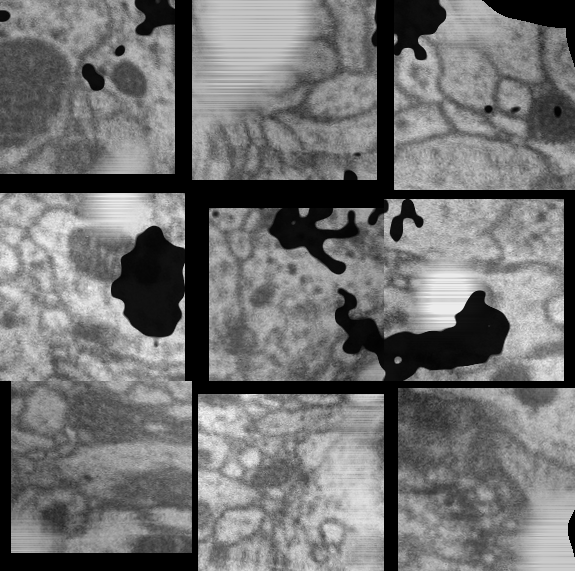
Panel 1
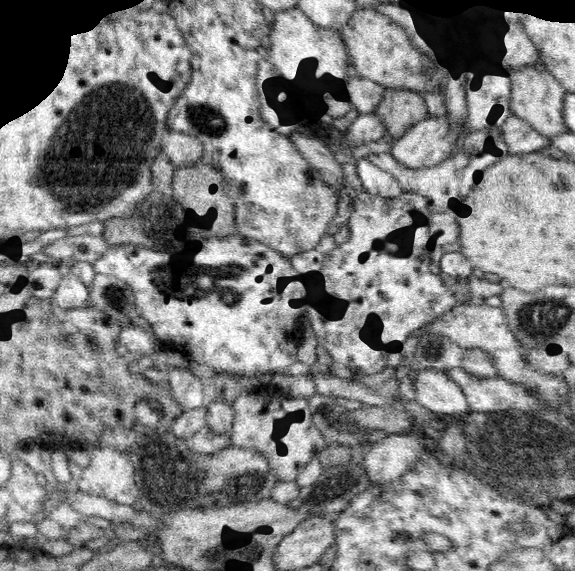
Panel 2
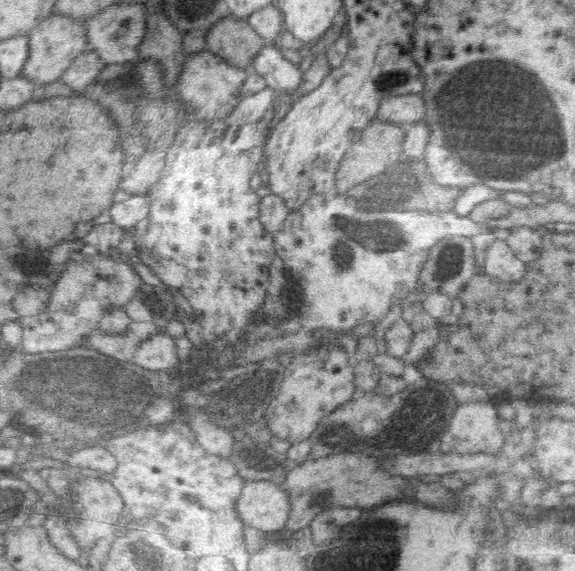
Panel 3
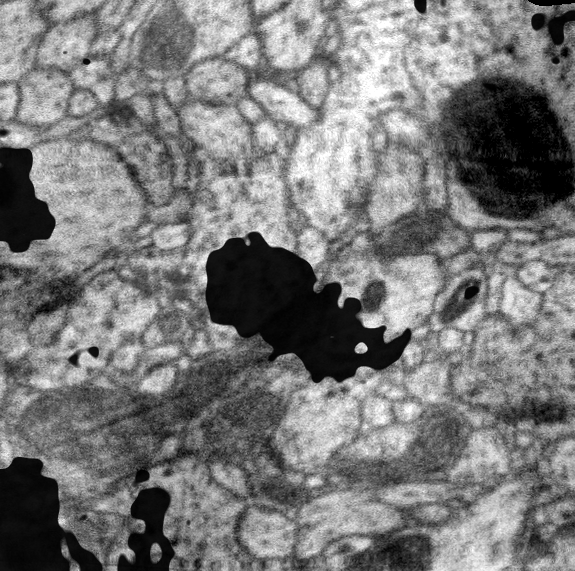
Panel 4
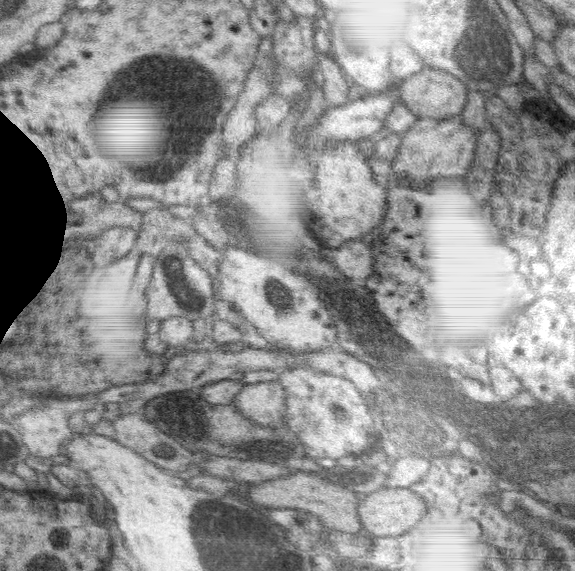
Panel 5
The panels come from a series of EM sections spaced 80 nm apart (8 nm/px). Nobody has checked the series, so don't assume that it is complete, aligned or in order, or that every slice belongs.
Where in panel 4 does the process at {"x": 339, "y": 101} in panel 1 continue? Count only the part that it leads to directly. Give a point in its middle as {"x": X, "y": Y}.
{"x": 221, "y": 131}

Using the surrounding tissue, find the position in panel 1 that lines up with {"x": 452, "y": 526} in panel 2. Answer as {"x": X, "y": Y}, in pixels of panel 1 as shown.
{"x": 343, "y": 519}

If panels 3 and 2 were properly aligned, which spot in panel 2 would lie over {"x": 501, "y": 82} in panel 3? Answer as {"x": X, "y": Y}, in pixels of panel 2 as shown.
{"x": 111, "y": 105}

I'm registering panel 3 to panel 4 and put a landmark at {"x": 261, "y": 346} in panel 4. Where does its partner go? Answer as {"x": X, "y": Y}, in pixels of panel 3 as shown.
{"x": 250, "y": 326}

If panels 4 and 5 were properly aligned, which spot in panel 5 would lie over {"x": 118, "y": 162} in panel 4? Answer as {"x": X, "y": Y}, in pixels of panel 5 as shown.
{"x": 557, "y": 177}

